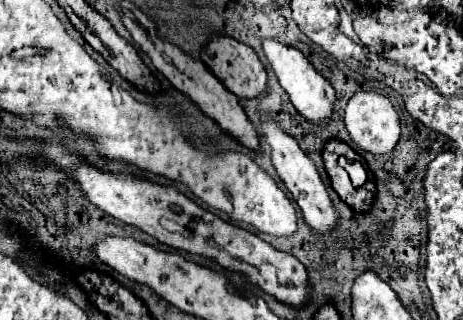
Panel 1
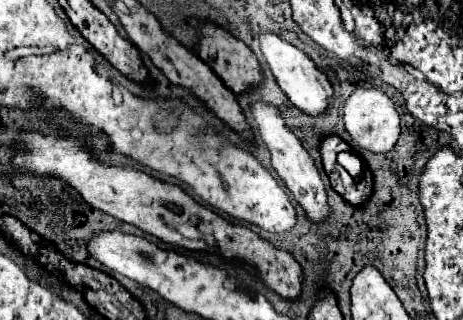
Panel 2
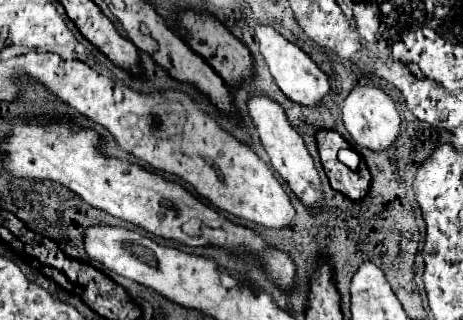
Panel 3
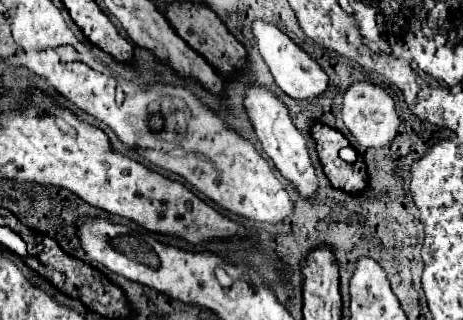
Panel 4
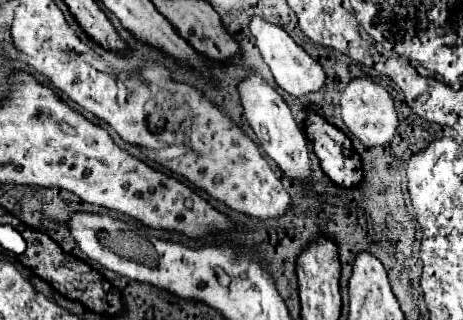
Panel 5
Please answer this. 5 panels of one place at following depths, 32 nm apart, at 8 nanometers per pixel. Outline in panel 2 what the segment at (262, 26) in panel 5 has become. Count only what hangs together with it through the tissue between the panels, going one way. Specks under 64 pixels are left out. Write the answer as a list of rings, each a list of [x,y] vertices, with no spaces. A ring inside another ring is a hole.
[[[270,32],[260,34],[260,44],[262,44],[262,52],[270,64],[270,70],[278,80],[278,86],[286,92],[290,102],[308,116],[324,114],[328,110],[330,98],[334,96],[334,90],[332,90],[332,84],[328,82],[328,78],[314,66],[314,62],[302,50],[284,42],[276,34],[270,34]]]

